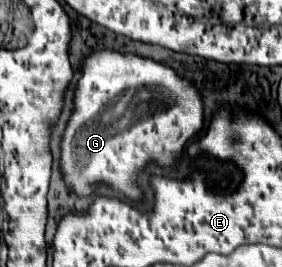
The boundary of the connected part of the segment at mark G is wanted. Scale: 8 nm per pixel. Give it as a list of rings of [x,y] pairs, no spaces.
[[[115,50],[91,54],[83,64],[73,102],[75,110],[61,142],[61,171],[79,196],[91,196],[99,182],[107,182],[133,200],[141,198],[137,174],[143,166],[149,160],[155,160],[165,168],[173,168],[183,146],[203,128],[203,104],[199,92],[171,68],[135,54],[121,54]]]

